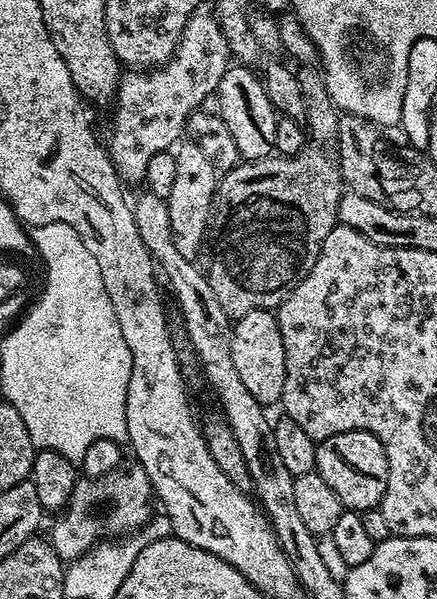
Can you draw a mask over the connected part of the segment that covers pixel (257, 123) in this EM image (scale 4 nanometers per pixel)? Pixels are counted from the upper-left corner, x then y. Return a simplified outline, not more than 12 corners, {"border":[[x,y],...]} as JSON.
{"border":[[233,64],[214,94],[241,158],[276,153],[263,80]]}

